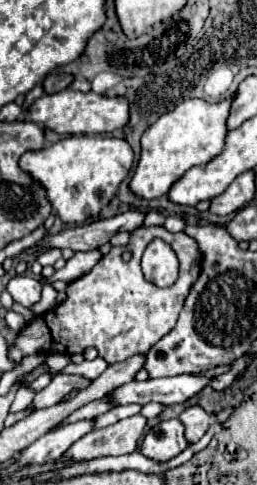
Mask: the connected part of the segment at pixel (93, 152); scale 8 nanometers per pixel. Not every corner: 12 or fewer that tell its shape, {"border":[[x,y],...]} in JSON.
{"border":[[71,135],[19,167],[63,223],[95,217],[133,167],[123,139]]}

